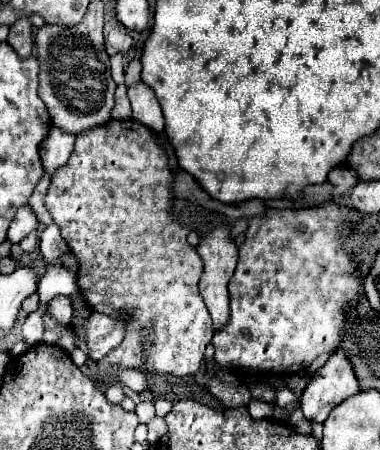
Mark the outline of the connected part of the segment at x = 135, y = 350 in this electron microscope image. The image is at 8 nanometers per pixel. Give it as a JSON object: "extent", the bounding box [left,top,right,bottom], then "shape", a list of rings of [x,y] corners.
{"extent":[44,119,212,381],"shape":[[[134,119],[114,120],[78,133],[68,163],[52,175],[44,203],[78,259],[78,291],[92,311],[110,315],[124,323],[128,331],[122,343],[98,361],[98,375],[102,381],[118,379],[114,373],[116,369],[172,373],[178,377],[196,375],[206,345],[212,341],[212,319],[208,319],[208,309],[198,291],[204,263],[198,251],[186,241],[188,227],[172,219],[170,181],[172,171],[168,167],[168,157],[162,147],[156,145],[154,131]]]}

